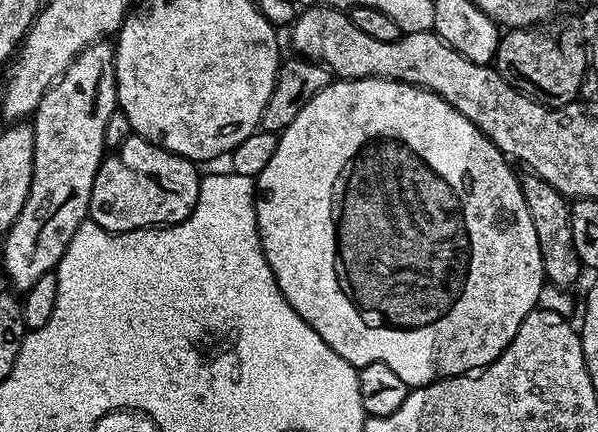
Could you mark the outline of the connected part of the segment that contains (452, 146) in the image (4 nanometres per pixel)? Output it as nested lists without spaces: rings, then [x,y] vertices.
[[[388,78],[332,80],[321,92],[317,92],[317,96],[313,96],[313,100],[309,100],[309,104],[305,104],[305,108],[301,108],[297,120],[293,120],[293,124],[289,124],[281,131],[277,152],[273,152],[269,164],[265,164],[265,168],[259,173],[255,191],[255,215],[257,216],[259,239],[265,252],[265,260],[269,260],[269,268],[273,268],[273,276],[288,304],[296,310],[297,315],[301,316],[302,320],[305,320],[305,323],[313,328],[314,332],[317,332],[318,336],[321,336],[321,339],[333,352],[337,352],[338,356],[343,356],[349,364],[355,367],[368,366],[378,362],[385,364],[385,368],[393,368],[393,372],[397,372],[397,376],[401,376],[401,380],[405,380],[408,388],[427,386],[430,382],[438,382],[440,378],[456,378],[458,374],[470,374],[482,370],[490,362],[497,361],[513,340],[513,336],[517,336],[517,328],[521,328],[525,316],[529,316],[529,312],[538,307],[538,297],[545,283],[541,248],[537,244],[537,228],[533,228],[533,216],[529,216],[529,208],[525,208],[525,196],[519,187],[520,179],[517,174],[515,178],[510,165],[512,166],[512,163],[506,154],[502,154],[472,122],[465,120],[465,116],[461,116],[461,112],[457,112],[448,102],[441,100],[441,96],[437,96],[433,92],[423,90],[420,86],[410,86],[407,82],[398,82]]]

